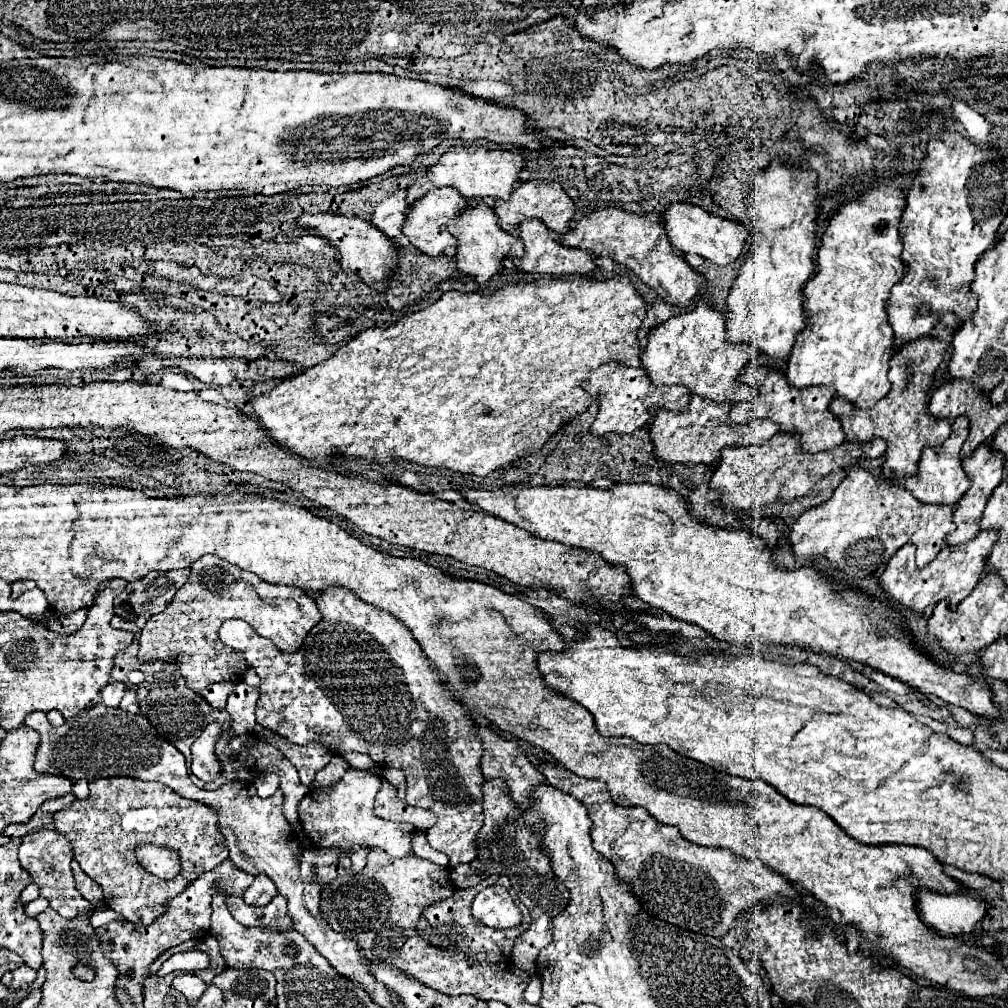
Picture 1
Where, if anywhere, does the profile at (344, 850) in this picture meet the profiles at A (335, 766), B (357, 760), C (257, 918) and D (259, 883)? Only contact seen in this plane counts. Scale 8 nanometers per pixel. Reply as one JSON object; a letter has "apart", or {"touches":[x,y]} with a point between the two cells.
{"A":{"touches":[332,784]},"B":{"touches":[360,769]},"C":"apart","D":"apart"}

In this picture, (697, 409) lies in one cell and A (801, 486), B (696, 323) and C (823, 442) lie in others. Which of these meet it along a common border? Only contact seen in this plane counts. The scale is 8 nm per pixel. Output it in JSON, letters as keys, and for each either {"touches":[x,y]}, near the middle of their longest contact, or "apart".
{"A":{"touches":[745,446]},"B":{"touches":[711,400]},"C":{"touches":[750,420]}}

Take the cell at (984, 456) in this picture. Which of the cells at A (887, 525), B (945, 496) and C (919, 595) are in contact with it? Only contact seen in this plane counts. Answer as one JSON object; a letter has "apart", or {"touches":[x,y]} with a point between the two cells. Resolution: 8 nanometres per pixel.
{"A":{"touches":[954,526]},"B":{"touches":[967,478]},"C":{"touches":[963,543]}}

